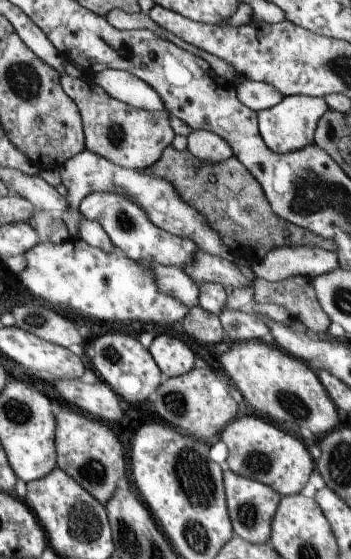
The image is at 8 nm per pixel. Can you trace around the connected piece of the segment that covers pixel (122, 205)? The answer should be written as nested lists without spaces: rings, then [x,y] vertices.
[[[94,192],[87,195],[79,205],[79,212],[88,221],[94,222],[106,233],[117,247],[117,252],[137,262],[138,260],[157,261],[162,265],[175,265],[179,268],[191,262],[191,257],[198,249],[195,241],[182,236],[175,236],[154,225],[147,213],[134,202],[115,193]]]

